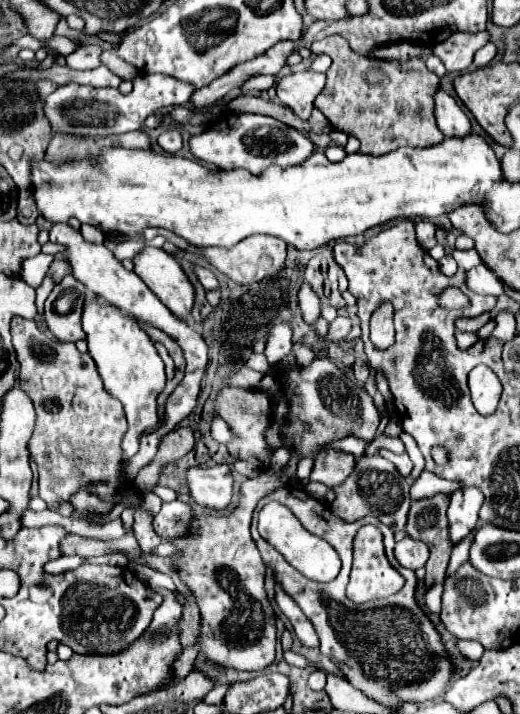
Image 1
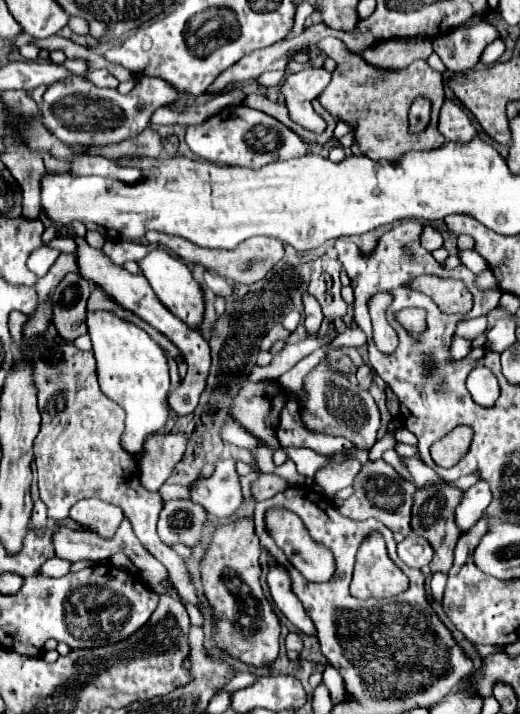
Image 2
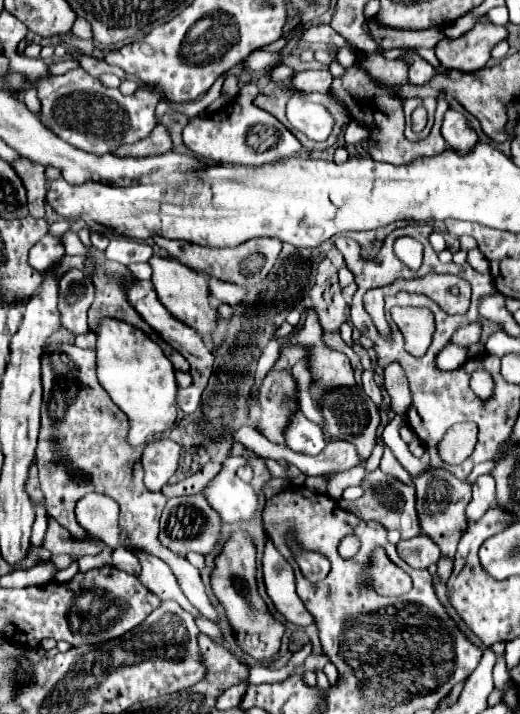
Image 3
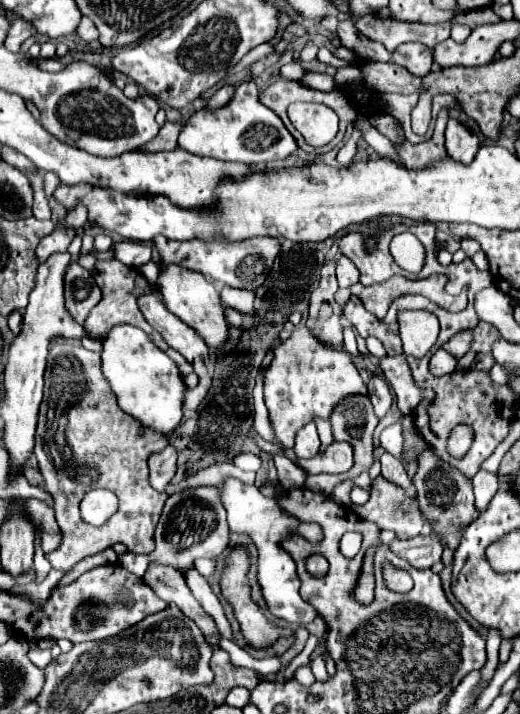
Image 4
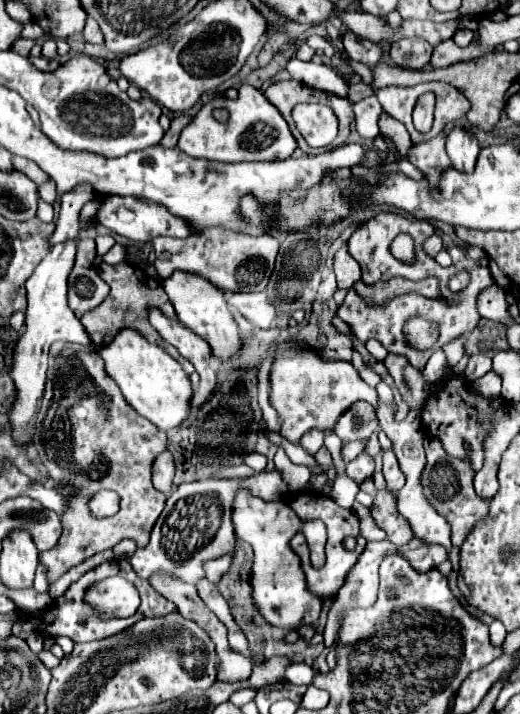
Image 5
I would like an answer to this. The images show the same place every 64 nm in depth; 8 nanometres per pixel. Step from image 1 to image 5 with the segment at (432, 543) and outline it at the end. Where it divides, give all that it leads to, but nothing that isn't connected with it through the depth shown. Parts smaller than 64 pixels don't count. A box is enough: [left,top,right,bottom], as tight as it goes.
[422,434,488,546]

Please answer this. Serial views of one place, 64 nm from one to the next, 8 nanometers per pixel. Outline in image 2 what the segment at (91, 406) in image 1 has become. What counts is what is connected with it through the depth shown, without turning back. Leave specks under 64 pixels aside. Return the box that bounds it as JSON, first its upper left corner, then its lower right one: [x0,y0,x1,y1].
[8,312,202,608]

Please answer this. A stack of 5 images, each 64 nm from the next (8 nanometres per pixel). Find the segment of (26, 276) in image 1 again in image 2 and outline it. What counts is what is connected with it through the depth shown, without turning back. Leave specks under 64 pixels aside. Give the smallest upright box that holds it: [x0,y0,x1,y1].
[28,244,60,276]

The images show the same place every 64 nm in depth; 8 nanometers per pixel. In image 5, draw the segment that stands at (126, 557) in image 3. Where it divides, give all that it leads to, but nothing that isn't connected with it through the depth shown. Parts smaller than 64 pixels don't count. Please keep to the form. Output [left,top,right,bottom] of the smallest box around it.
[130,468,288,586]

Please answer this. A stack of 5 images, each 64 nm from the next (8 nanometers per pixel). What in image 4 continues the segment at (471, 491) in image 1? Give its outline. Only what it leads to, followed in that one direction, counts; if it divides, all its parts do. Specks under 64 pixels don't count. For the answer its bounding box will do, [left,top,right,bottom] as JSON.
[472,470,498,512]

